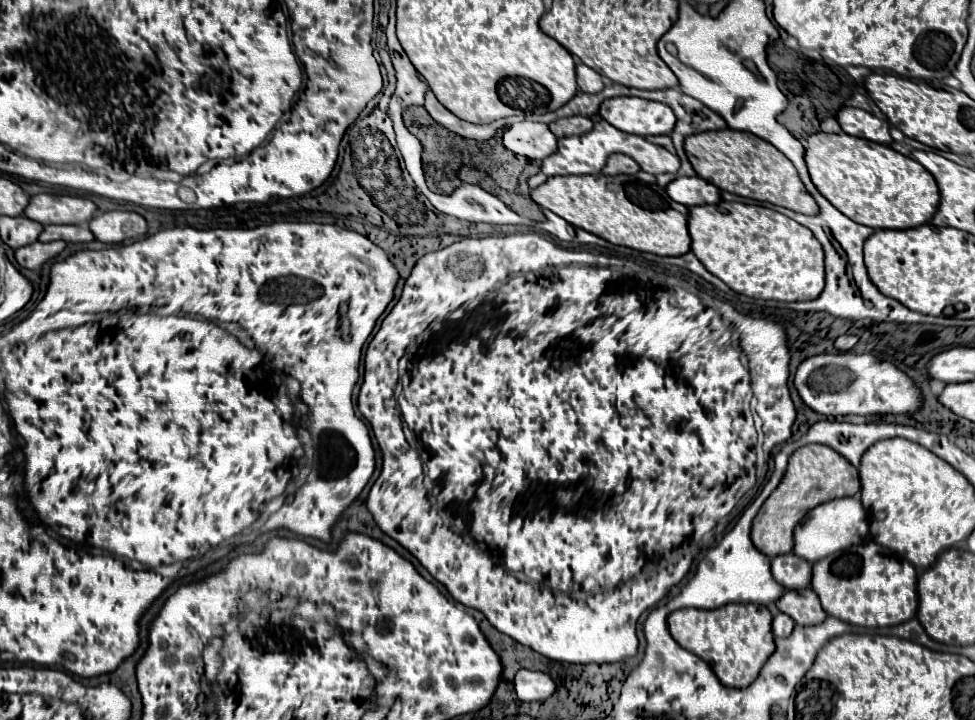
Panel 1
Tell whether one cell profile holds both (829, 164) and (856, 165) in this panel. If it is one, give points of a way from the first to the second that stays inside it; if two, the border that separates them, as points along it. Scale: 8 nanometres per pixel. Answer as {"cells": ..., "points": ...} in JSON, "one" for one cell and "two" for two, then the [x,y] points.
{"cells":"one","points":[[830,162],[841,154]]}

